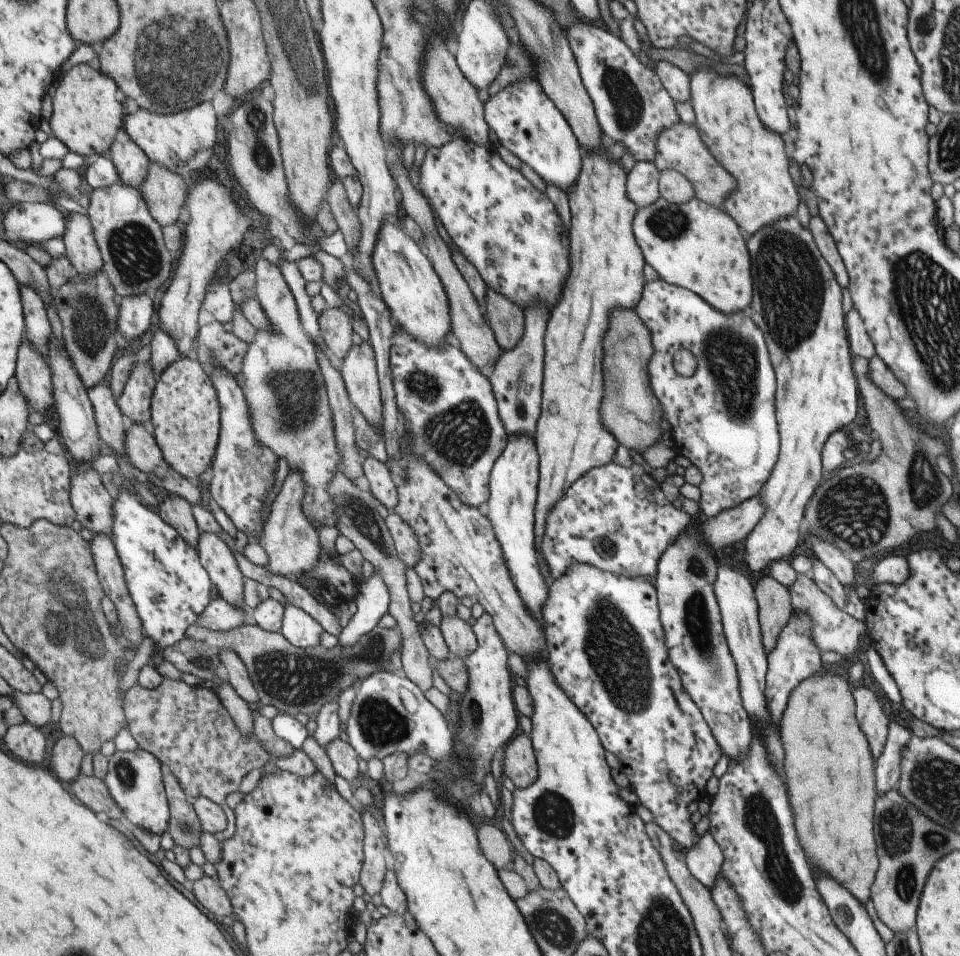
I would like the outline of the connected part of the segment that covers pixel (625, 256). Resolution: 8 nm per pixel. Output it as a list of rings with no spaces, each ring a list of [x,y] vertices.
[[[604,139],[604,143],[595,153],[582,154],[577,183],[567,193],[570,209],[569,231],[566,233],[569,244],[569,276],[565,278],[565,288],[561,288],[557,304],[549,312],[544,331],[541,411],[532,437],[538,455],[538,484],[534,507],[534,544],[537,552],[546,513],[560,500],[562,493],[591,468],[604,466],[618,456],[618,443],[604,428],[600,416],[604,394],[601,378],[602,339],[609,325],[608,319],[615,310],[635,309],[645,284],[642,276],[645,263],[633,239],[631,224],[637,209],[626,196],[626,174],[619,162],[614,163],[601,156],[608,142]]]

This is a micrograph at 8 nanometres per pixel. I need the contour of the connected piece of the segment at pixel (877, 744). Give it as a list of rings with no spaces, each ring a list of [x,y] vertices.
[[[857,683],[852,687],[851,694],[854,701],[854,718],[866,739],[872,760],[876,761],[885,745],[889,722],[871,690]]]

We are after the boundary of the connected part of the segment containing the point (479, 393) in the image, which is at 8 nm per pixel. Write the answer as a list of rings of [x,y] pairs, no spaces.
[[[413,338],[401,346],[390,347],[388,366],[401,420],[398,434],[403,432],[408,439],[404,442],[406,452],[424,461],[463,505],[477,509],[479,504],[487,501],[490,471],[507,440],[487,375],[479,372],[457,348],[446,343],[439,347],[426,346]]]

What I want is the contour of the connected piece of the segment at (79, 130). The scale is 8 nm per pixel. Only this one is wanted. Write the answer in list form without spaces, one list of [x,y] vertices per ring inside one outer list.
[[[80,63],[63,73],[51,98],[52,115],[44,126],[51,136],[59,139],[70,152],[81,157],[106,154],[117,130],[122,127],[124,106],[115,100],[115,82],[97,68]]]

